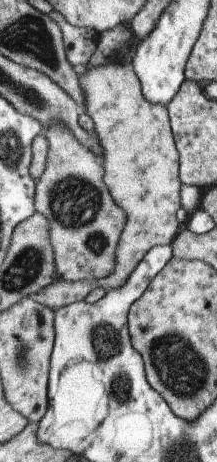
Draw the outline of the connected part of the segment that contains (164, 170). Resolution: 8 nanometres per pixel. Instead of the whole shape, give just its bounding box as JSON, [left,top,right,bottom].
[32,61,182,310]

